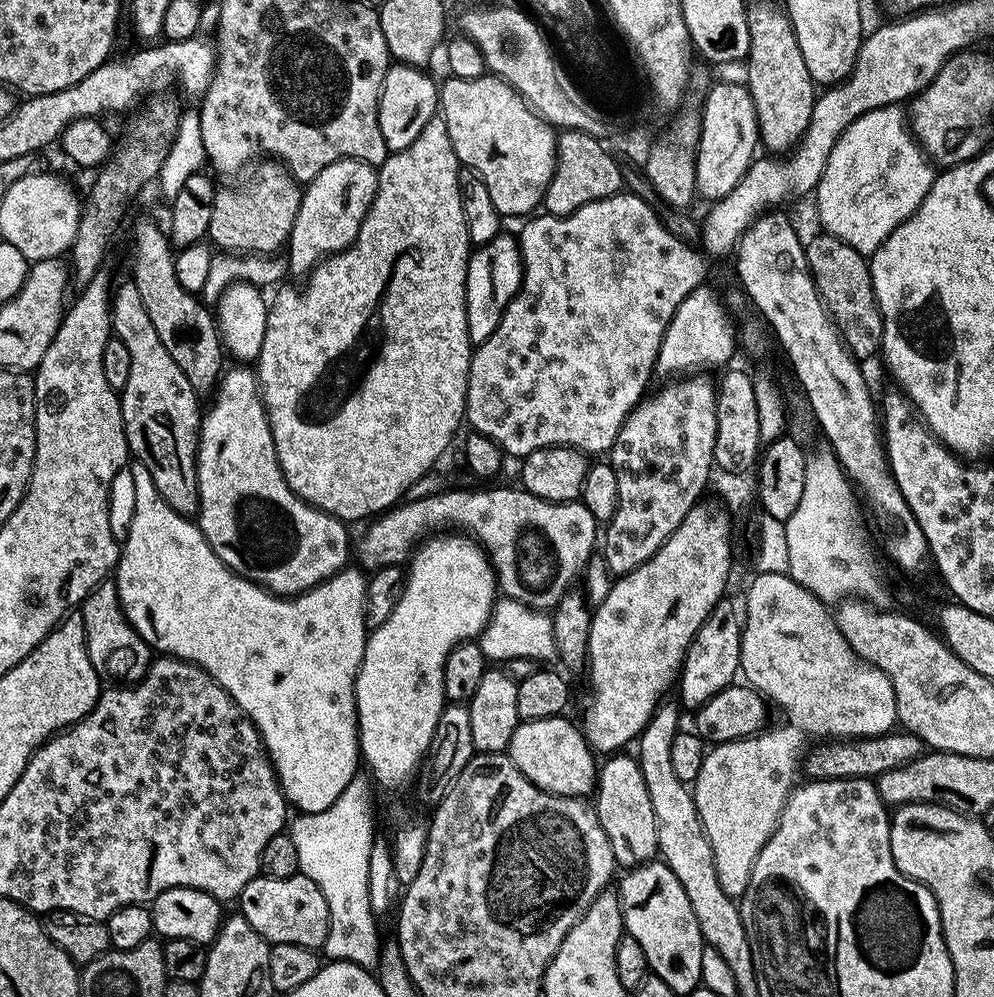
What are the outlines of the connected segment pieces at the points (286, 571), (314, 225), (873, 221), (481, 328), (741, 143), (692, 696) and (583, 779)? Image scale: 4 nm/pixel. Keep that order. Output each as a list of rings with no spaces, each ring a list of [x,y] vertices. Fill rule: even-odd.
[[[248,366],[229,367],[220,377],[216,405],[203,413],[200,445],[196,448],[196,473],[200,510],[198,527],[206,542],[226,567],[253,580],[261,588],[282,596],[298,596],[323,580],[328,580],[350,560],[350,540],[345,521],[307,504],[286,482],[280,469],[268,412],[260,396],[260,382]]]
[[[339,160],[330,162],[318,178],[303,185],[298,218],[294,218],[286,245],[287,271],[291,275],[307,277],[325,256],[345,252],[356,243],[358,230],[362,230],[362,222],[374,202],[379,181],[380,173],[373,165],[361,160]]]
[[[903,107],[875,108],[864,112],[838,138],[834,150],[830,150],[826,170],[814,193],[816,212],[820,215],[819,227],[854,246],[854,250],[865,254],[877,252],[882,242],[886,242],[886,238],[890,238],[890,234],[894,234],[894,230],[898,230],[898,226],[902,226],[902,222],[906,222],[906,218],[910,218],[914,210],[922,206],[937,175],[933,161],[917,144],[911,127],[906,123]]]
[[[501,234],[479,245],[468,257],[466,270],[466,326],[473,345],[479,346],[494,334],[506,306],[520,289],[522,265],[520,241],[515,235]]]
[[[720,82],[709,90],[700,117],[695,162],[696,193],[703,200],[715,202],[733,190],[757,155],[756,148],[760,144],[757,114],[752,96],[743,83]]]
[[[731,598],[719,600],[710,610],[706,622],[692,639],[692,644],[684,656],[684,664],[680,667],[678,689],[680,688],[679,703],[689,710],[701,708],[714,694],[730,687],[740,672],[740,651],[742,650],[742,634],[744,633],[744,613],[741,605]]]
[[[567,715],[521,720],[510,738],[506,754],[527,780],[555,796],[587,797],[596,787],[598,756],[583,731],[567,720]]]

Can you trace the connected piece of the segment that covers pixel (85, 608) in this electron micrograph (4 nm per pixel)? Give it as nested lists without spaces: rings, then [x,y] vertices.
[[[113,579],[104,580],[85,598],[80,606],[83,618],[83,632],[86,634],[86,654],[90,654],[90,662],[94,670],[99,674],[101,681],[115,682],[120,686],[137,684],[146,674],[146,670],[152,665],[154,649],[140,637],[138,630],[132,628],[132,624],[125,618],[118,598],[117,586]]]

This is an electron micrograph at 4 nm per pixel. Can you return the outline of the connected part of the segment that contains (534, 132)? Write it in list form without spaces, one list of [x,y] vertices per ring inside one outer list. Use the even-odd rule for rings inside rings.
[[[485,74],[478,77],[478,79],[462,80],[456,77],[447,77],[447,81],[438,90],[438,110],[443,120],[446,122],[447,130],[449,131],[450,140],[454,145],[456,157],[459,158],[461,165],[470,169],[475,175],[479,176],[489,191],[490,198],[493,199],[494,208],[498,210],[501,217],[508,218],[508,216],[524,216],[531,215],[532,210],[537,211],[539,206],[544,201],[546,190],[549,188],[550,178],[553,177],[553,171],[556,168],[556,138],[557,133],[553,125],[548,123],[539,113],[536,113],[531,105],[528,104],[523,97],[520,97],[517,92],[505,80],[498,76]]]

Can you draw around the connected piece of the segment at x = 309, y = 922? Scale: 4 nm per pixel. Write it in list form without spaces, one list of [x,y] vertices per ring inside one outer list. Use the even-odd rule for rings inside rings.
[[[299,874],[290,878],[266,878],[258,875],[250,881],[238,897],[239,915],[250,922],[253,930],[269,944],[293,944],[313,950],[323,949],[326,934],[330,930],[330,910],[322,890]]]

